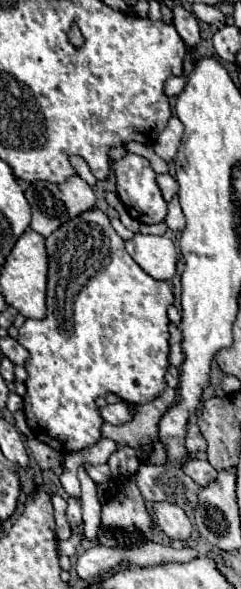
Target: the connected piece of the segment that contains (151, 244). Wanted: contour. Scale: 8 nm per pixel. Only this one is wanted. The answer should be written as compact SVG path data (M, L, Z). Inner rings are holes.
M137 233L133 239L125 241L125 247L127 253L147 275L159 281L173 279L177 265L177 251L169 237Z

